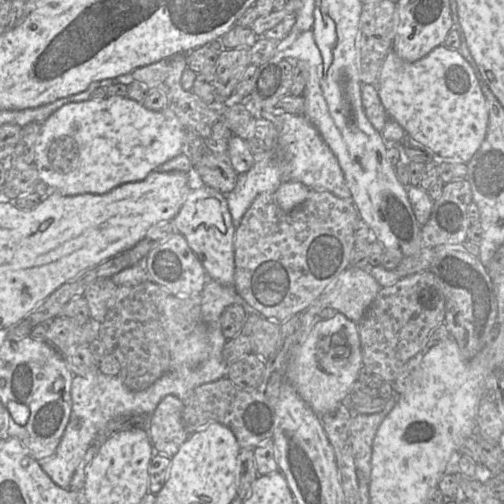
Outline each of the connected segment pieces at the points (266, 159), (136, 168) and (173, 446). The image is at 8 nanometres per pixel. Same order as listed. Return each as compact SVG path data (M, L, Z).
M284 113L277 123L278 150L255 156L253 166L238 175L235 188L225 195L233 225L237 228L254 201L261 193L275 193L279 186L288 181L299 181L315 191L327 191L346 200L352 200L352 194L337 157L324 141L316 127L304 116Z
M108 96L103 99L88 99L82 102L68 103L60 107L42 123L41 132L35 143L35 164L40 181L48 184L53 192L63 195L105 194L122 184L142 181L161 164L182 153L185 133L186 130L170 108L160 111L149 110L143 104L130 99L128 96Z
M167 395L151 414L150 439L154 452L174 456L188 439L183 423L184 403L174 395Z

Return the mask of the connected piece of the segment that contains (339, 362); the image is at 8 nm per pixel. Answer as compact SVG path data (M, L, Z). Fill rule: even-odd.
M337 312L330 319L313 324L305 342L288 367L288 379L299 396L318 415L332 413L348 396L363 366L357 322Z

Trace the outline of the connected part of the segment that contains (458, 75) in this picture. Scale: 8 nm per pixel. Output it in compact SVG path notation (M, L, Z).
M440 45L411 63L398 57L391 49L381 66L376 89L388 116L397 121L414 140L441 157L467 164L485 139L488 127L485 98L471 66L456 49Z

